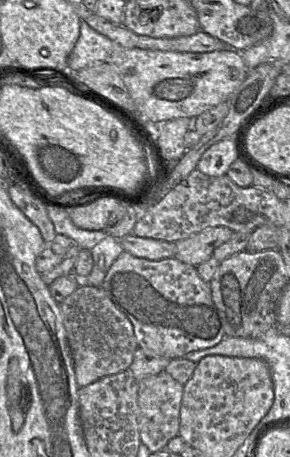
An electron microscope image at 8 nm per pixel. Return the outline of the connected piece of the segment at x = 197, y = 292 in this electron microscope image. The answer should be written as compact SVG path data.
M123 251L107 272L101 288L132 323L138 347L150 355L183 358L190 352L214 347L225 337L224 323L213 301L210 283L199 276L196 267L175 257L148 260Z

